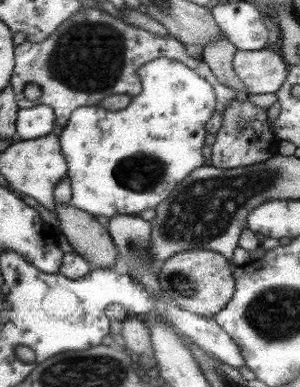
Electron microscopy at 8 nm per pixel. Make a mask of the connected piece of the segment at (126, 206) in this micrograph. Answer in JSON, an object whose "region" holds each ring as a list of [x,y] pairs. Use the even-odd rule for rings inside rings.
{"region":[[[157,58],[151,65],[143,66],[141,76],[142,92],[137,96],[131,96],[131,103],[125,109],[121,109],[121,111],[109,111],[100,105],[83,106],[71,113],[70,120],[67,121],[67,125],[62,129],[59,137],[61,138],[62,153],[66,156],[66,162],[69,166],[68,179],[71,181],[72,188],[70,205],[76,209],[81,209],[94,216],[103,215],[103,217],[109,218],[119,214],[138,215],[147,209],[156,210],[163,201],[167,200],[167,197],[170,197],[170,193],[179,184],[182,184],[191,173],[203,167],[203,153],[201,153],[201,149],[205,145],[205,127],[207,123],[210,123],[211,116],[219,111],[217,91],[214,89],[214,86],[206,78],[203,78],[199,73],[191,69],[190,66],[169,58]]]}

